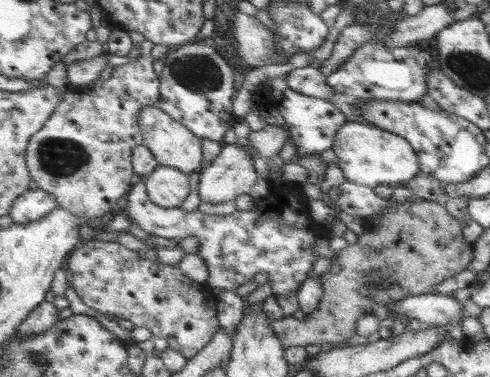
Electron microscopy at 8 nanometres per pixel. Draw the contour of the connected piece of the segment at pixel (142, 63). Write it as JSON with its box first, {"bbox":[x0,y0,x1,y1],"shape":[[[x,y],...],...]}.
{"bbox":[28,39,162,221],"shape":[[[144,39],[136,59],[128,65],[118,65],[112,79],[68,91],[48,125],[32,137],[28,167],[34,181],[54,193],[60,207],[80,219],[90,221],[116,209],[118,201],[130,193],[136,181],[132,153],[138,145],[146,143],[140,129],[140,111],[144,105],[156,105],[162,95],[160,77],[154,73],[154,45],[154,41]]]}

